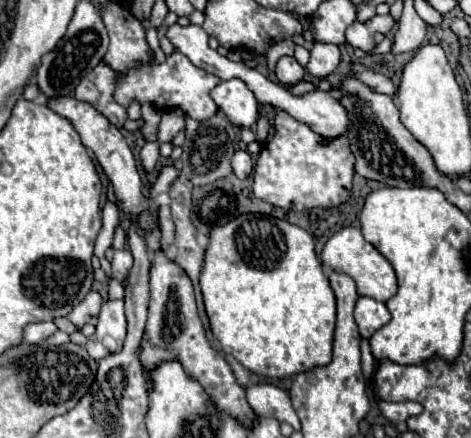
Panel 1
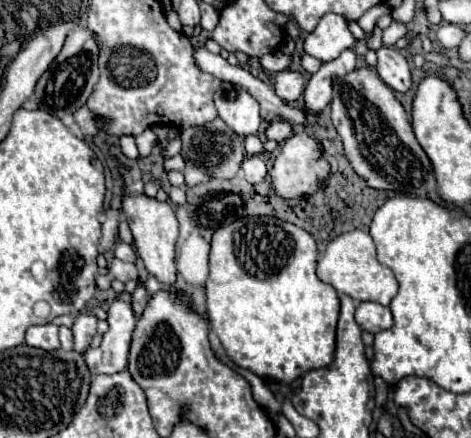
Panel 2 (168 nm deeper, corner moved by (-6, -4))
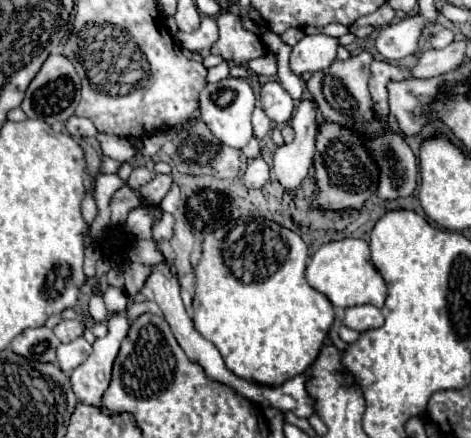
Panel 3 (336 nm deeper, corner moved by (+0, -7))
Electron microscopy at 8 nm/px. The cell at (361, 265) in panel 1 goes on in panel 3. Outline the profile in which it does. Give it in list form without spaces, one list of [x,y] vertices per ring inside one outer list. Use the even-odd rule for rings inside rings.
[[[345,238],[333,244],[323,244],[309,260],[305,276],[315,290],[325,294],[331,304],[339,308],[361,304],[373,304],[377,308],[383,308],[387,298],[387,284],[371,262],[369,244],[361,238]]]

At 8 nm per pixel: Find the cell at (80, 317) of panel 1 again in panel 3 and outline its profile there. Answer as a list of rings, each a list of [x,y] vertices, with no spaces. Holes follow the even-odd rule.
[[[79,336],[77,340],[69,342],[69,344],[61,344],[57,348],[57,362],[61,366],[61,370],[71,372],[73,368],[77,368],[91,352],[91,344],[85,340],[85,336]]]

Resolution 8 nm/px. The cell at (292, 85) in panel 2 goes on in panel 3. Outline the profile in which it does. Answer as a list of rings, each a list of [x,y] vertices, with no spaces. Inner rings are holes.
[[[269,80],[261,88],[259,102],[261,102],[261,108],[265,110],[265,114],[277,124],[285,124],[293,116],[295,100],[289,96],[289,92],[277,80]]]

